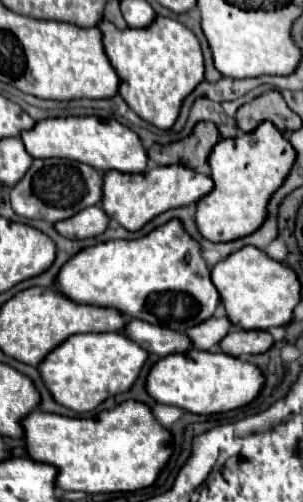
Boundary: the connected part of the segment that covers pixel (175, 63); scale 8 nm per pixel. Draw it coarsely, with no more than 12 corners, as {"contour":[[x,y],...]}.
{"contour":[[106,19],[120,97],[170,129],[204,79],[196,35],[176,19],[142,29]]}

